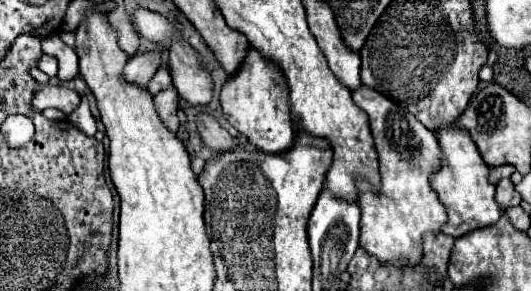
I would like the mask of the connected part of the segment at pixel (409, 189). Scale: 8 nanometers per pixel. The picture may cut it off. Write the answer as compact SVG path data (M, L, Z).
M360 85L352 91L352 99L370 117L382 177L378 191L374 191L366 181L358 179L356 183L358 205L362 209L360 247L370 255L376 255L380 261L406 257L410 263L418 263L422 257L422 235L428 231L438 233L448 217L430 185L430 175L440 169L438 139L410 111L404 111L404 107L392 103L370 87Z

